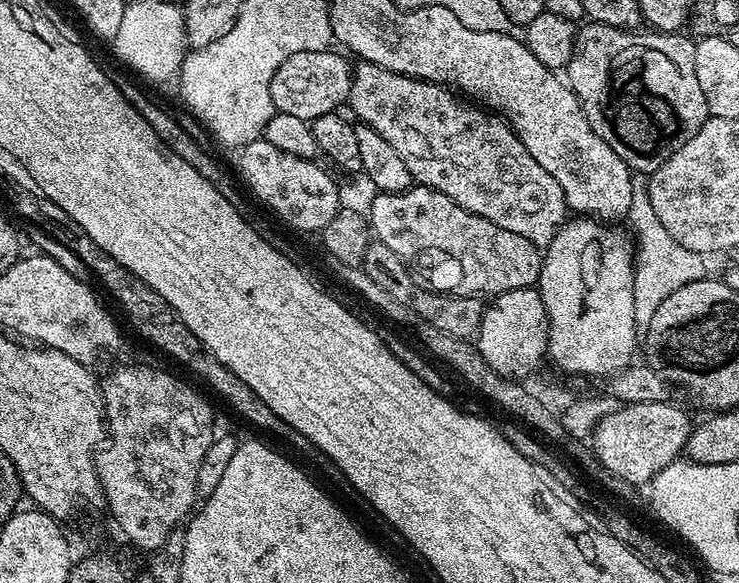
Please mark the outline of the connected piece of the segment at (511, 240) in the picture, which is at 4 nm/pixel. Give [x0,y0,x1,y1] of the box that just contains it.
[366,186,542,296]

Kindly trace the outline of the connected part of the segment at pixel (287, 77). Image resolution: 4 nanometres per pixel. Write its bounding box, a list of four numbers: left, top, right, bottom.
[270,50,352,121]

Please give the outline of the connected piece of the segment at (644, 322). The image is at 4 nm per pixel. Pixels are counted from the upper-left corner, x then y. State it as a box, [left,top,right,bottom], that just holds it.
[626,187,706,334]

